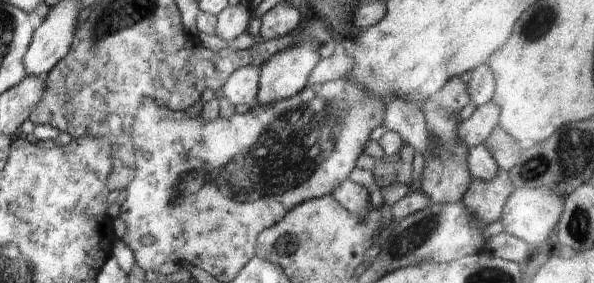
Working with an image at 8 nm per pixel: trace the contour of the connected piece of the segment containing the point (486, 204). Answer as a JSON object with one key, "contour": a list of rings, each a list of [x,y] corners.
{"contour":[[[500,170],[493,179],[473,179],[462,202],[485,226],[501,218],[504,203],[514,189],[508,172]]]}

